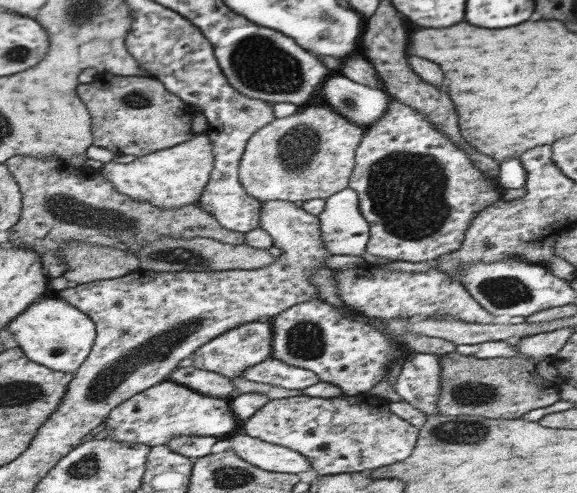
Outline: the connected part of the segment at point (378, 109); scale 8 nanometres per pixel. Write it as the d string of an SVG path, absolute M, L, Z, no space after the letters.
M340 73L326 77L320 93L326 97L327 106L364 130L388 112L386 108L391 99L384 90L362 86Z

